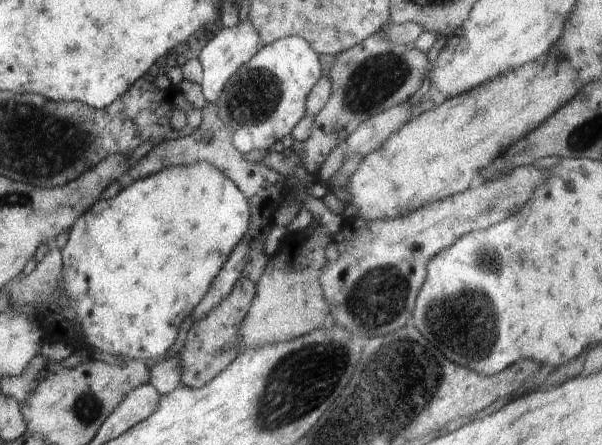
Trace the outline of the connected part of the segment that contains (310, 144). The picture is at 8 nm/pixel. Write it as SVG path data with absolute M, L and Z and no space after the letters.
M383 30L336 56L327 76L332 85L331 97L315 116L311 135L303 143L304 160L301 162L300 173L307 180L316 179L323 161L339 141L343 141L369 117L409 101L423 85L429 67L425 52L414 45L394 44Z

